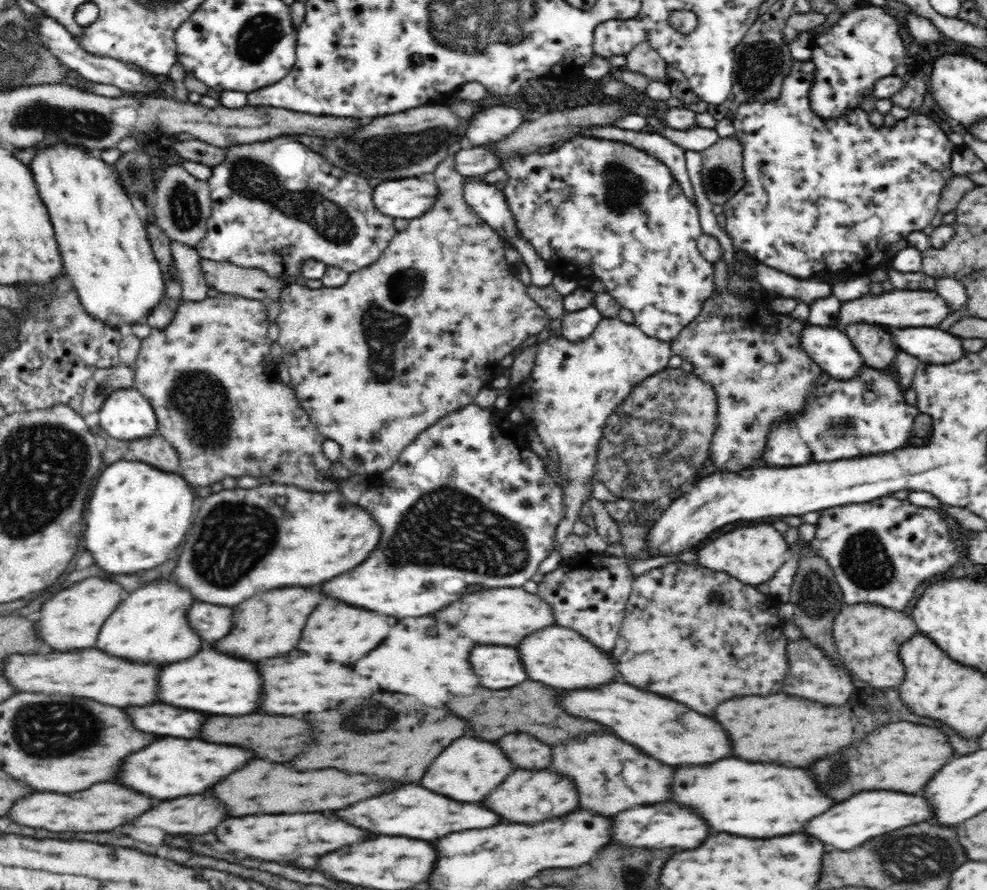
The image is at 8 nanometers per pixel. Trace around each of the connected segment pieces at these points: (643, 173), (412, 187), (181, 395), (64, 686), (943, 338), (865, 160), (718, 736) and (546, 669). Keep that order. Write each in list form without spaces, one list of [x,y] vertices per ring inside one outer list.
[[[574,137],[570,141],[566,141],[560,149],[551,151],[549,154],[528,153],[524,156],[516,156],[510,161],[506,161],[502,168],[509,174],[508,186],[503,194],[506,194],[505,201],[515,220],[517,232],[519,232],[521,240],[531,244],[533,250],[540,255],[545,264],[548,264],[552,272],[574,280],[588,278],[588,276],[596,278],[604,284],[604,292],[610,294],[621,308],[632,312],[635,318],[634,324],[640,330],[647,333],[648,336],[664,342],[676,340],[681,329],[700,313],[701,305],[704,304],[714,288],[714,268],[703,258],[697,247],[698,238],[703,233],[698,209],[687,200],[680,183],[666,167],[666,164],[656,159],[656,156],[623,141],[603,140],[596,137]]]
[[[431,177],[382,181],[374,188],[373,204],[381,214],[412,220],[432,208],[438,187]]]
[[[220,293],[214,297],[206,297],[202,300],[182,299],[175,312],[174,319],[166,327],[153,328],[151,332],[141,340],[141,347],[133,364],[133,387],[142,393],[152,408],[156,408],[156,420],[160,434],[180,452],[180,472],[182,476],[196,486],[212,486],[222,482],[228,476],[238,478],[252,476],[252,478],[268,478],[267,484],[296,485],[310,492],[336,492],[339,490],[340,480],[332,475],[332,461],[322,452],[322,444],[325,438],[323,433],[316,428],[310,420],[308,413],[300,405],[296,393],[282,381],[278,375],[278,360],[270,355],[271,340],[268,337],[268,311],[266,303],[258,299],[241,298],[240,295]]]
[[[86,648],[80,652],[54,652],[54,654],[14,654],[8,660],[6,676],[26,692],[46,692],[46,694],[68,694],[92,698],[108,706],[130,708],[132,704],[156,704],[156,672],[160,664],[128,664],[128,660],[116,660],[96,648]]]
[[[938,327],[892,329],[888,333],[897,350],[915,356],[921,363],[948,364],[969,353],[968,348],[964,348],[963,339]]]
[[[810,59],[802,62],[794,62],[792,69],[785,76],[782,84],[782,96],[778,100],[749,100],[737,106],[733,114],[734,136],[741,143],[742,155],[744,156],[744,188],[740,190],[731,200],[723,205],[727,223],[725,230],[732,238],[734,248],[742,249],[752,255],[754,259],[766,264],[766,267],[780,270],[790,276],[800,279],[812,278],[812,276],[824,273],[834,273],[842,270],[850,264],[860,264],[869,269],[885,265],[889,259],[889,245],[906,238],[910,232],[922,231],[930,226],[932,218],[938,212],[940,196],[943,194],[946,182],[952,172],[951,160],[956,146],[950,142],[948,136],[940,130],[936,122],[932,122],[926,116],[912,116],[899,120],[894,130],[874,130],[868,122],[866,114],[850,114],[846,120],[841,116],[824,119],[820,117],[811,107],[809,92],[815,80],[815,64]]]
[[[610,684],[600,690],[564,692],[564,700],[559,698],[559,702],[564,702],[561,706],[566,706],[574,716],[592,718],[604,726],[610,726],[616,736],[636,744],[646,754],[668,766],[696,766],[704,764],[704,760],[716,760],[716,756],[732,756],[732,752],[728,752],[728,740],[724,740],[724,732],[720,732],[720,724],[716,724],[716,720],[684,708],[684,704],[676,704],[674,700],[636,690],[630,684]]]
[[[558,624],[524,640],[520,652],[528,676],[554,688],[588,688],[588,684],[604,684],[604,680],[616,680],[616,676],[612,676],[610,652],[604,652],[586,637]]]

